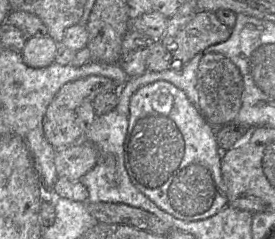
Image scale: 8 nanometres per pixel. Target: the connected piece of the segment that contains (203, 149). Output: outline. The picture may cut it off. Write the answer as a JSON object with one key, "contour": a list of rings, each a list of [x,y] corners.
{"contour":[[[167,81],[139,88],[129,103],[128,130],[124,140],[124,165],[135,188],[157,207],[184,221],[207,219],[228,205],[221,175],[221,152],[210,125],[186,94]]]}

